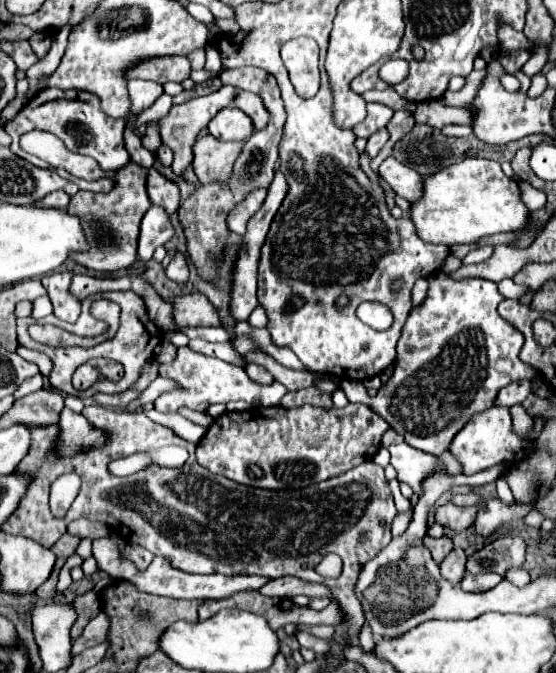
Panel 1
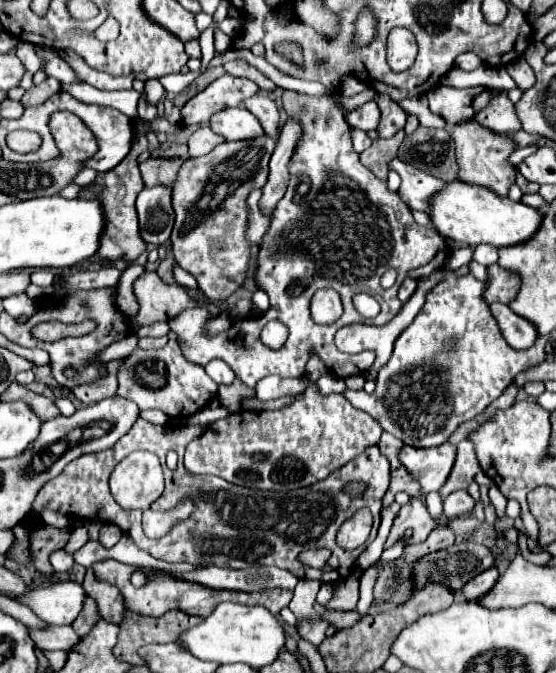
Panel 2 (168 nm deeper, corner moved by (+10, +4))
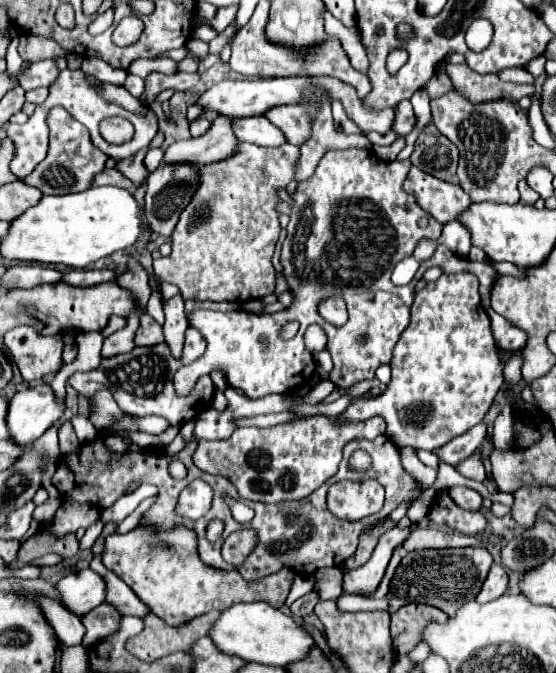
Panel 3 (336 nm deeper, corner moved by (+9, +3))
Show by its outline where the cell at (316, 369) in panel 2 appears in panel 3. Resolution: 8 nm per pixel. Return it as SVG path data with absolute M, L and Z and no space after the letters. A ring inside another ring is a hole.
M310 325L306 329L306 333L304 333L304 343L306 343L306 349L312 355L316 355L316 353L320 353L326 347L326 333L318 325Z

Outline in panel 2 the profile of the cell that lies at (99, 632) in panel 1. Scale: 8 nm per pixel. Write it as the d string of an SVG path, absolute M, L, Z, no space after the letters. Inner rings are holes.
M89 568L87 574L85 574L83 588L85 588L85 592L97 602L99 614L101 614L103 620L109 620L109 622L115 622L115 624L121 622L121 618L123 618L123 614L125 614L125 604L123 604L121 592L117 590L115 584L99 580L99 578L93 574L93 570Z

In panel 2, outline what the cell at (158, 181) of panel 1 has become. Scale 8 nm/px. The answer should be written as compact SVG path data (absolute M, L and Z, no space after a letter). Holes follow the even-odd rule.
M149 158L145 162L141 162L141 174L145 180L145 186L157 186L157 184L165 184L171 186L177 178L177 170L181 168L181 164L187 158Z

